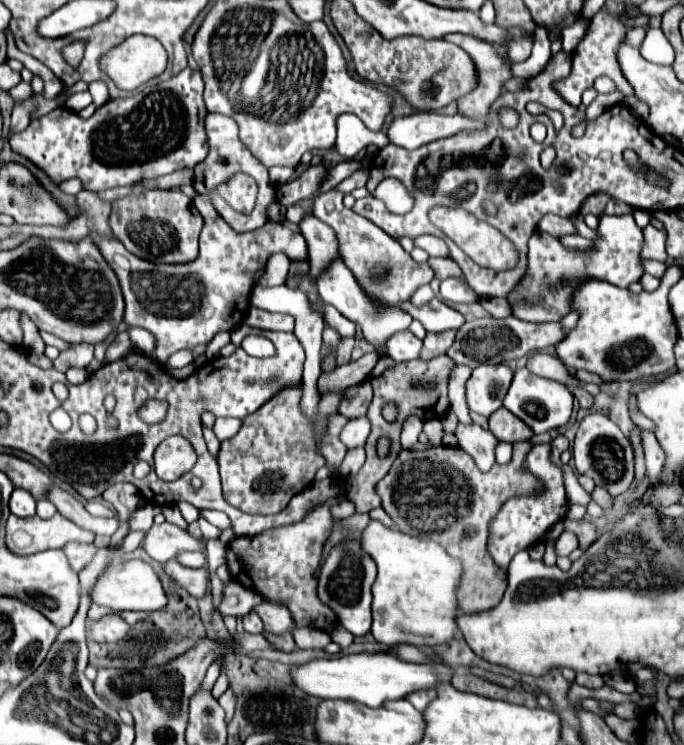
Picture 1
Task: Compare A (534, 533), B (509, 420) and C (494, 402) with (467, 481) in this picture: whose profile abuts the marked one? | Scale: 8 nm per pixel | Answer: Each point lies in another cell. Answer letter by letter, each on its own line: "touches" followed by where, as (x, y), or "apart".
A: touches (507, 502)
B: touches (520, 441)
C: apart

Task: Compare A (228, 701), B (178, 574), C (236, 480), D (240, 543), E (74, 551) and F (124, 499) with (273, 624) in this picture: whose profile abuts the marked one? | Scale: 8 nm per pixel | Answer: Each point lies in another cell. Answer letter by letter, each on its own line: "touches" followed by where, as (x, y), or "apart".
A: apart
B: apart
C: apart
D: touches (291, 615)
E: apart
F: apart

